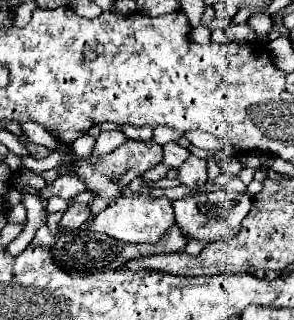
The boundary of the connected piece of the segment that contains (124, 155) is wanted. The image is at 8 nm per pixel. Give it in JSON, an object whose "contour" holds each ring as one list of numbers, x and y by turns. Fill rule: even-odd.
{"contour":[[127,140,123,146,119,146,117,150,113,150,111,154,105,156,87,156,87,158,79,158,79,166,73,160,71,164,61,164,57,170,65,170,67,166,71,168,69,172,81,176,81,180,85,182,85,190,95,194,97,198,105,198,109,204,113,204,121,192,139,176,143,176,149,168,157,166,161,162,161,146,155,144,153,140,149,142,141,142,141,140]]}

